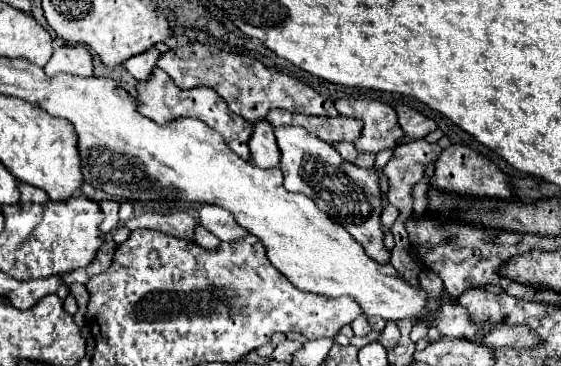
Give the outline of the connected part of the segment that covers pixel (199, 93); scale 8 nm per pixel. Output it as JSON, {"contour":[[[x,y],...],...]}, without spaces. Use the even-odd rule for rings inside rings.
{"contour":[[[156,69],[150,77],[150,81],[146,83],[138,83],[138,103],[140,103],[140,113],[150,117],[156,123],[170,123],[172,119],[178,117],[194,117],[204,121],[206,125],[210,125],[214,131],[218,131],[226,143],[230,145],[232,151],[236,151],[244,161],[250,159],[250,151],[248,151],[248,139],[252,135],[252,123],[248,123],[246,119],[240,119],[238,115],[234,115],[226,103],[208,87],[196,87],[196,89],[180,89],[172,83],[172,79]]]}

